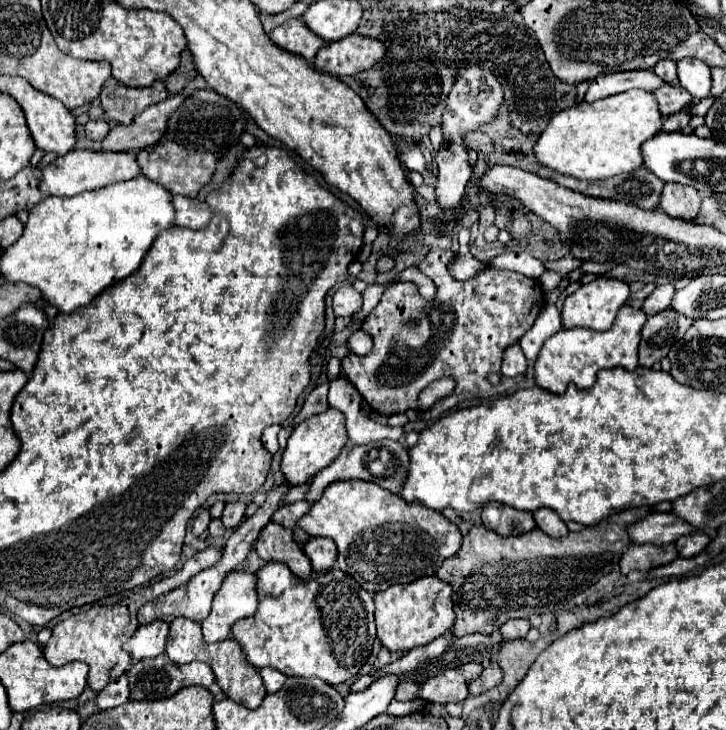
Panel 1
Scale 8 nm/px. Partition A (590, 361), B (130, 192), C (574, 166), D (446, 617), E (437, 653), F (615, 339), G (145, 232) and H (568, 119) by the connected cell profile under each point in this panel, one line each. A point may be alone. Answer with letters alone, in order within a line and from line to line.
A F
B G
C H
D
E

